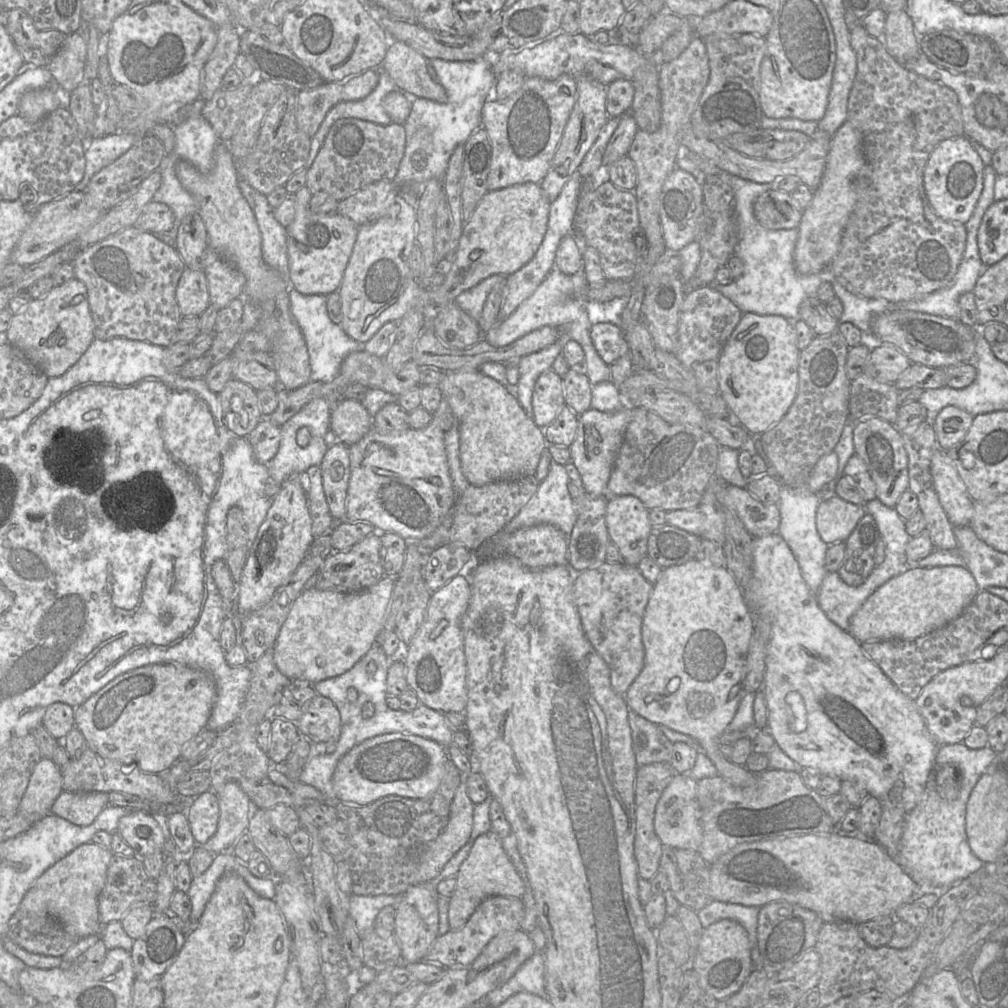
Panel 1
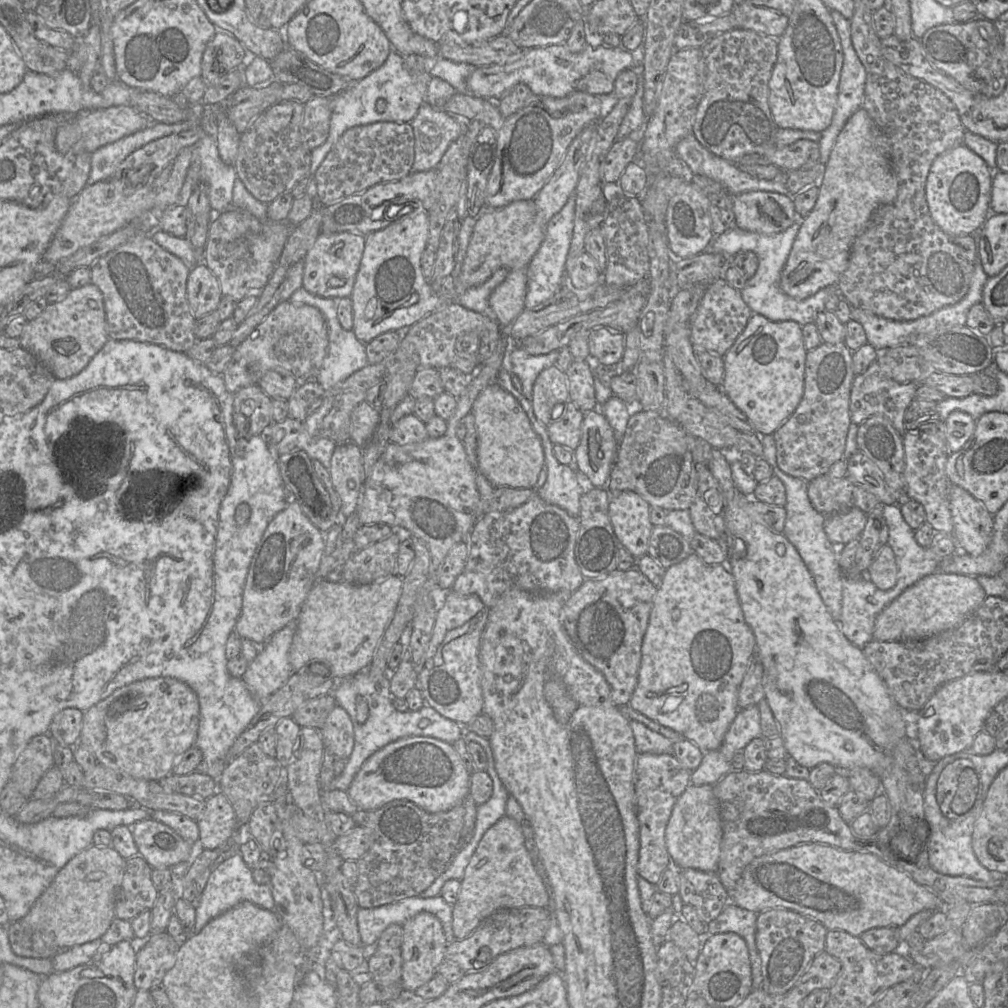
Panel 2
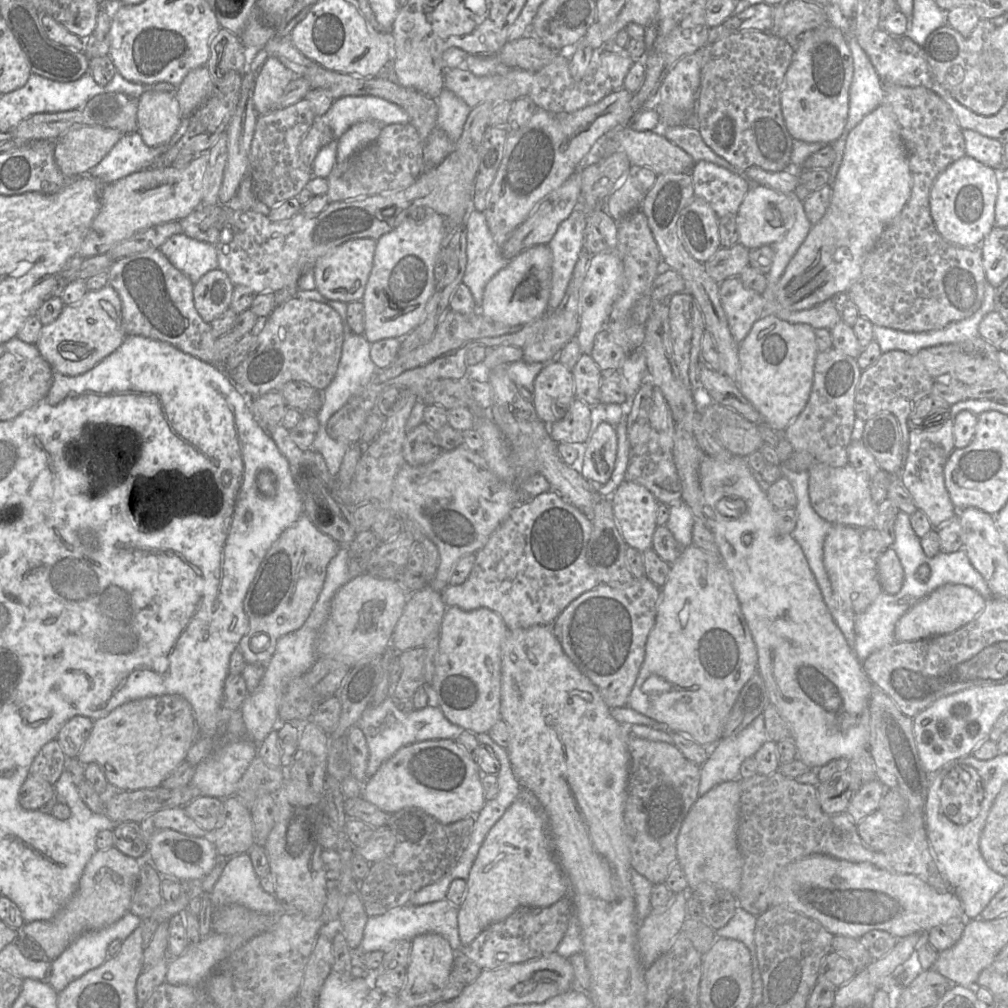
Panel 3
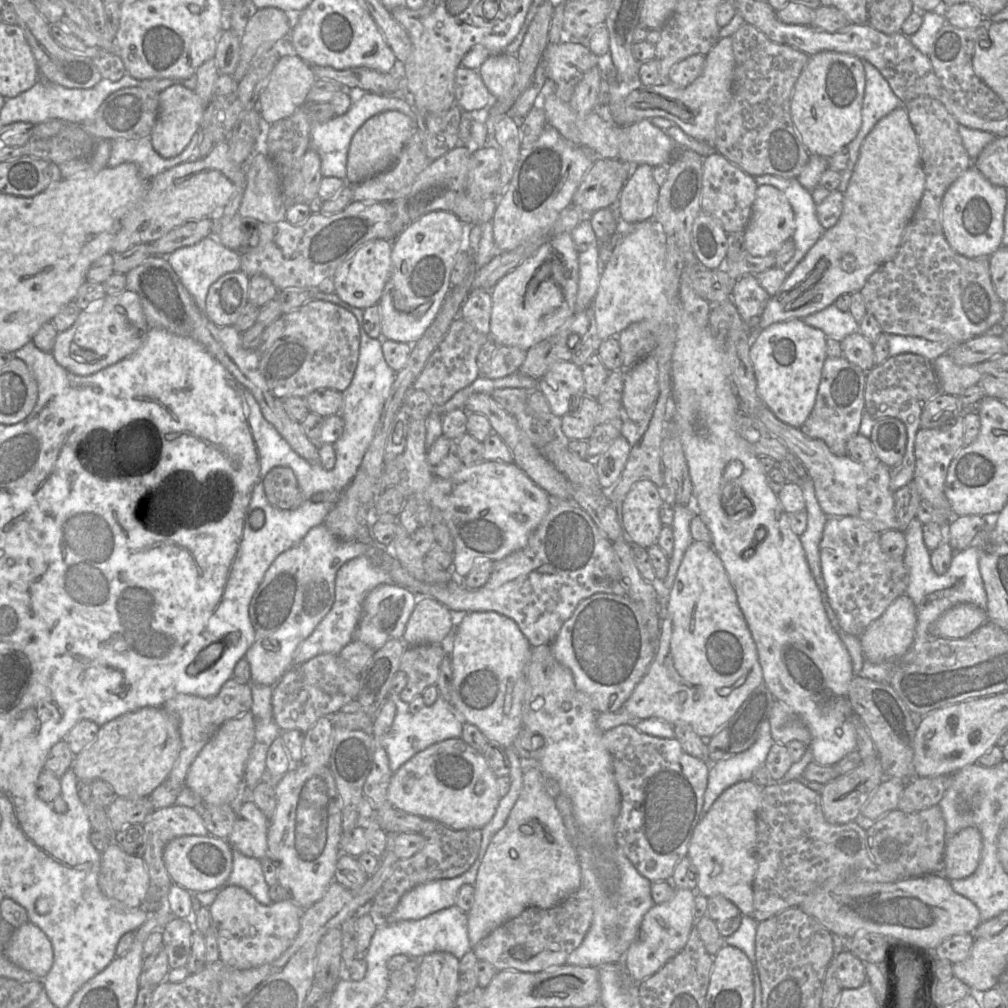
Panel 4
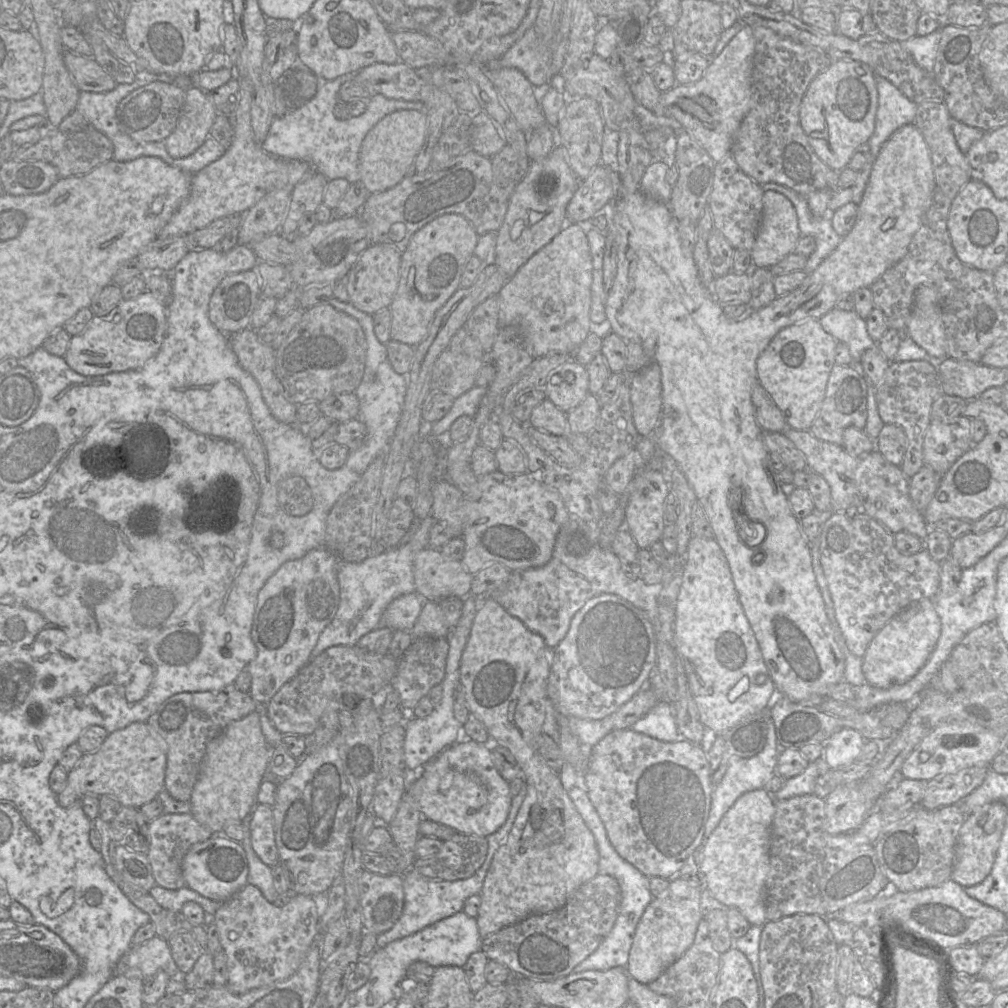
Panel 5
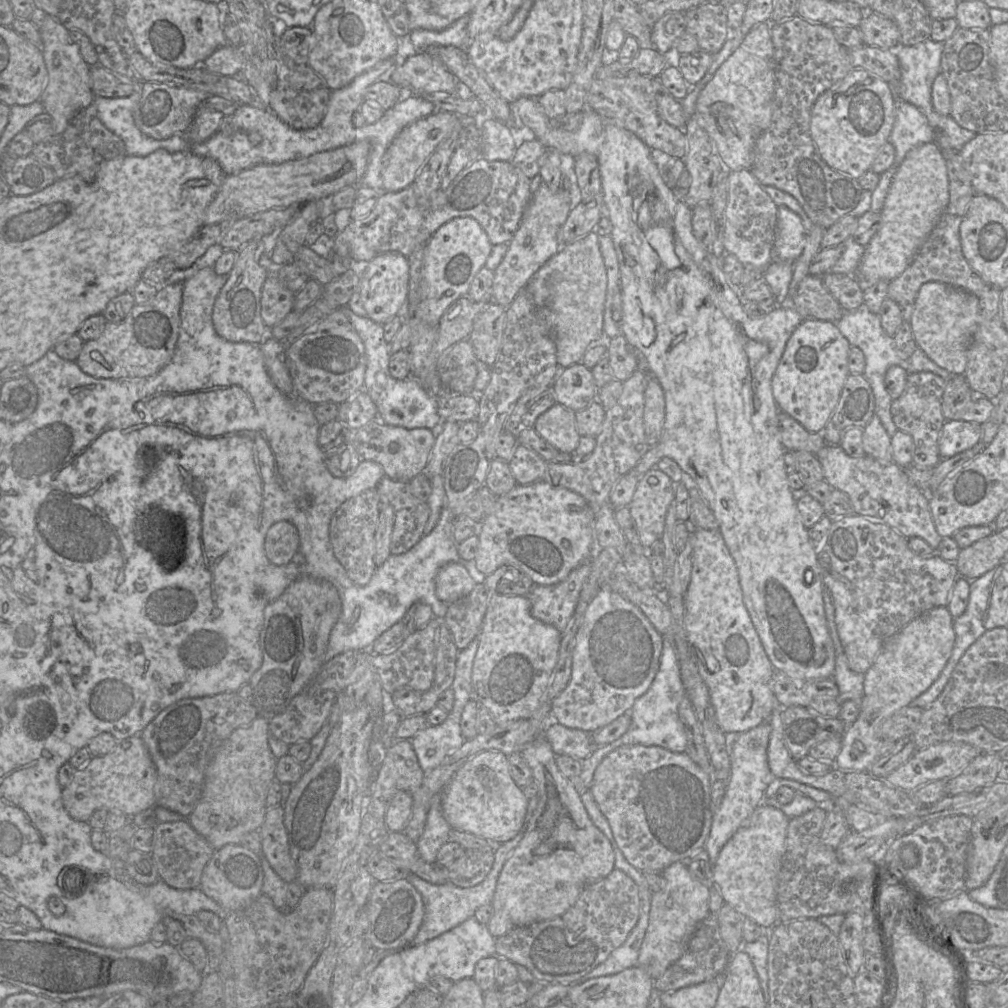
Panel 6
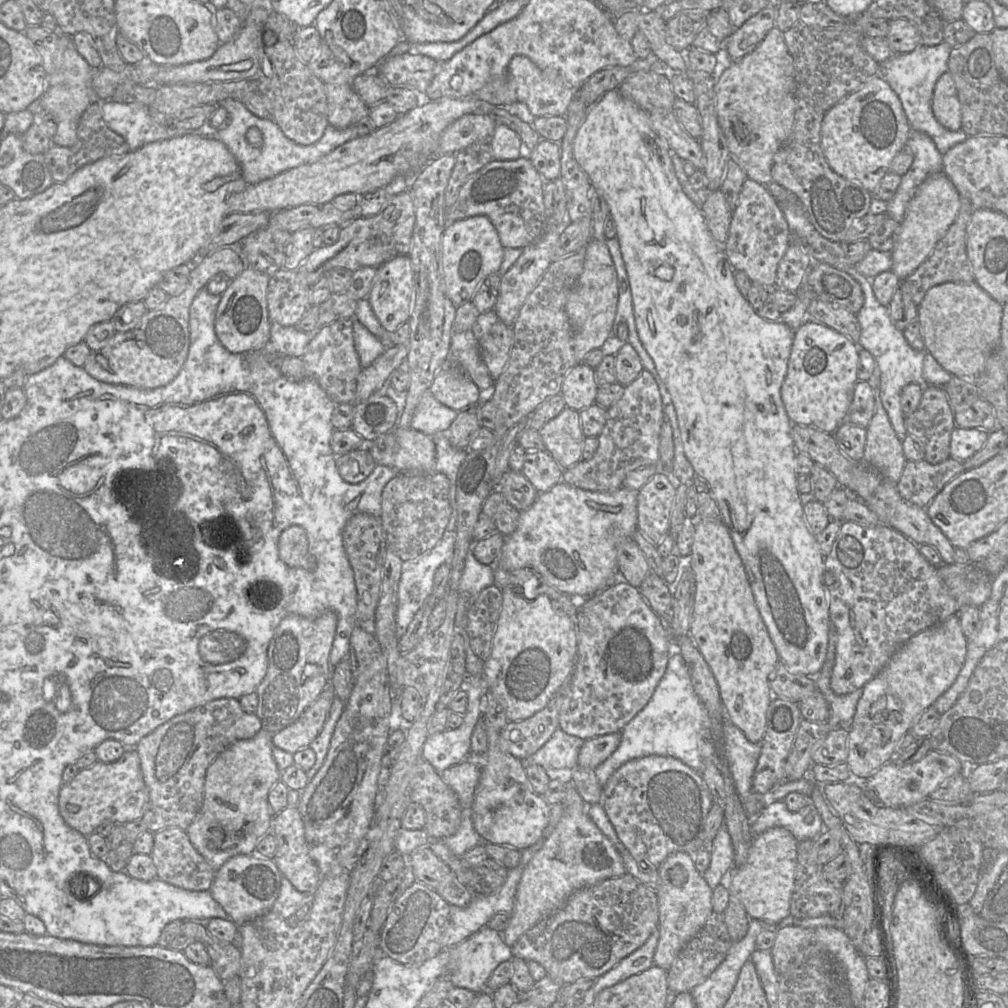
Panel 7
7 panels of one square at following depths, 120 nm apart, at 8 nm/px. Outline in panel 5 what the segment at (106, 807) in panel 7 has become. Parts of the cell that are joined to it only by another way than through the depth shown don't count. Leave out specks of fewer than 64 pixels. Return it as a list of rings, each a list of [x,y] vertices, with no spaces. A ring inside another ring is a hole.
[[[133,722],[123,729],[109,733],[95,751],[84,753],[67,777],[65,789],[57,795],[61,807],[70,807],[86,794],[110,795],[122,806],[140,808],[157,798],[164,789],[167,745],[147,723]]]

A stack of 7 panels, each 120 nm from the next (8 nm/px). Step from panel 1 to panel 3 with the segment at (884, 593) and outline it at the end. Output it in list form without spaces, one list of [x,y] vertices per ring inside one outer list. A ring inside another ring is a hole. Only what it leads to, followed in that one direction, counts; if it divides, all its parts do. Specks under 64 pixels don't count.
[[[946,584],[914,604],[896,623],[896,642],[923,640],[950,634],[970,623],[985,608],[986,600],[974,589],[958,584]]]

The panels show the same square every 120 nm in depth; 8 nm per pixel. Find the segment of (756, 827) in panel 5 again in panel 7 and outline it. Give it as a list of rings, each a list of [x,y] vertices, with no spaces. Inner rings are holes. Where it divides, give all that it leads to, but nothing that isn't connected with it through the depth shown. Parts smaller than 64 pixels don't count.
[[[773,827],[753,837],[746,862],[734,867],[721,884],[736,897],[752,919],[779,923],[790,915],[797,866],[797,840],[782,827]]]

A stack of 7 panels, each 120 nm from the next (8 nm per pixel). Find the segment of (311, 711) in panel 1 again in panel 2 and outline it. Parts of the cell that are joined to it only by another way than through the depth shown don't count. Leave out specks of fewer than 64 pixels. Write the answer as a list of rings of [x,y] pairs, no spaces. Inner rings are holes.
[[[335,705],[319,732],[326,750],[347,761],[354,747],[354,730],[346,710]]]

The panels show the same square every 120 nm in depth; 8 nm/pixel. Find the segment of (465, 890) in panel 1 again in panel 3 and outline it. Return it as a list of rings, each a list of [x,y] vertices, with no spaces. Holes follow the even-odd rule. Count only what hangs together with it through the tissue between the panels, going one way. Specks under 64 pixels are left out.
[[[515,799],[506,809],[502,817],[495,823],[486,835],[476,859],[472,865],[469,876],[466,879],[467,890],[464,900],[458,908],[458,932],[462,946],[470,944],[486,927],[490,924],[501,921],[511,915],[519,907],[549,907],[564,897],[568,897],[568,887],[566,881],[552,858],[547,836],[547,824],[544,815],[539,815],[532,807],[521,799]]]

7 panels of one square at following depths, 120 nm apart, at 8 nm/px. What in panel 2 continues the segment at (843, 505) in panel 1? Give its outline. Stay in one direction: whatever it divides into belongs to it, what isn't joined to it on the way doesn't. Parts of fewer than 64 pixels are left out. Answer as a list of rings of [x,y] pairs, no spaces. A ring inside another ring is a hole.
[[[857,507],[826,516],[824,531],[834,545],[843,546],[858,539],[867,523],[867,514]]]

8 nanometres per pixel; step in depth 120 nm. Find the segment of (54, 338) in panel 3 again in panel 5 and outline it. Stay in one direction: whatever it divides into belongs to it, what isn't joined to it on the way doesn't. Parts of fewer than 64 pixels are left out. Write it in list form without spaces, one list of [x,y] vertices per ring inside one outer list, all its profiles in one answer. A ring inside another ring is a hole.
[[[145,291],[121,303],[105,316],[92,318],[86,329],[72,336],[64,360],[76,373],[86,377],[102,377],[138,369],[160,350],[167,330],[167,309],[155,294]]]

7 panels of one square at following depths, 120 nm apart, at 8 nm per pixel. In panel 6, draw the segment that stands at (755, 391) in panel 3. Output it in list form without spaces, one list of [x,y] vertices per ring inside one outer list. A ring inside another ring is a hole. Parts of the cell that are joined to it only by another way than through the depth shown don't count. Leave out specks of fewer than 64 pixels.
[[[804,319],[787,341],[772,377],[772,393],[780,410],[790,415],[809,432],[824,429],[849,376],[851,344],[832,322]]]

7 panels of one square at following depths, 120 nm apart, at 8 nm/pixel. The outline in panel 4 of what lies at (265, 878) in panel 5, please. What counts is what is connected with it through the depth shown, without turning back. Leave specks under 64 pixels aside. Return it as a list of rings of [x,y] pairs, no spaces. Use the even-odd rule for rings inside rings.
[[[233,850],[233,867],[227,884],[244,888],[263,905],[272,904],[260,860],[248,857],[238,850]]]

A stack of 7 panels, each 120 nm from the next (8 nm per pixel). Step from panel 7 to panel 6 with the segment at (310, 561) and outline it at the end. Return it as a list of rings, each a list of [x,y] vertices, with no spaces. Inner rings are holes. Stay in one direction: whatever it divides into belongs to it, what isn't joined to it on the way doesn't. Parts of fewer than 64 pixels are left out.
[[[287,521],[273,524],[265,537],[265,553],[275,565],[292,562],[299,551],[300,539],[296,527]]]

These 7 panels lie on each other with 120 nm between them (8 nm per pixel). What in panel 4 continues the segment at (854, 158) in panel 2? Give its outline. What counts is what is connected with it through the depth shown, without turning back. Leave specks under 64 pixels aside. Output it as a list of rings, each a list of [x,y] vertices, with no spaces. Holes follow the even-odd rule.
[[[899,106],[882,117],[863,140],[848,187],[843,193],[843,208],[839,220],[833,227],[825,229],[820,239],[788,274],[778,292],[770,298],[758,327],[751,328],[749,346],[771,324],[803,319],[834,304],[842,294],[860,292],[869,276],[895,257],[902,233],[919,204],[924,186],[925,174],[916,134],[906,109]]]

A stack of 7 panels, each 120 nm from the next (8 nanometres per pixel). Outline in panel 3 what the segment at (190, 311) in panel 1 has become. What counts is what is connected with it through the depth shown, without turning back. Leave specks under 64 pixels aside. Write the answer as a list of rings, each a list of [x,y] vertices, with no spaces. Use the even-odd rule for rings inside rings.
[[[219,268],[207,272],[193,284],[194,305],[202,319],[207,323],[210,323],[227,311],[230,308],[234,289],[235,285],[231,282],[228,275]]]

